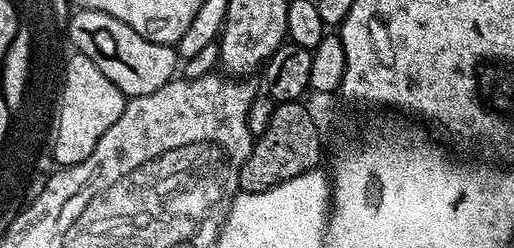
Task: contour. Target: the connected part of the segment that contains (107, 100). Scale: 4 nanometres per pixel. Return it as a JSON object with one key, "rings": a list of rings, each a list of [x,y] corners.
{"rings":[[[73,52],[65,62],[65,71],[68,73],[68,89],[64,89],[62,107],[60,109],[60,138],[57,141],[56,153],[60,157],[59,166],[77,165],[82,163],[98,147],[98,139],[118,123],[124,114],[126,98],[86,55]]]}

